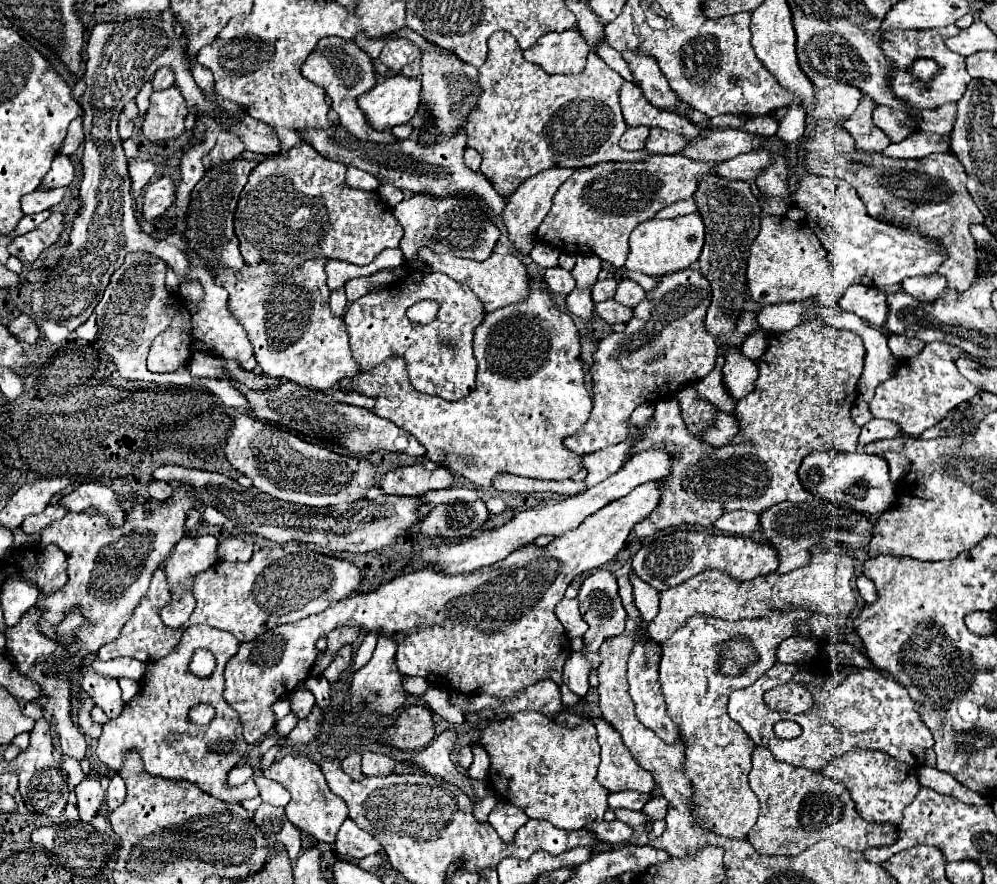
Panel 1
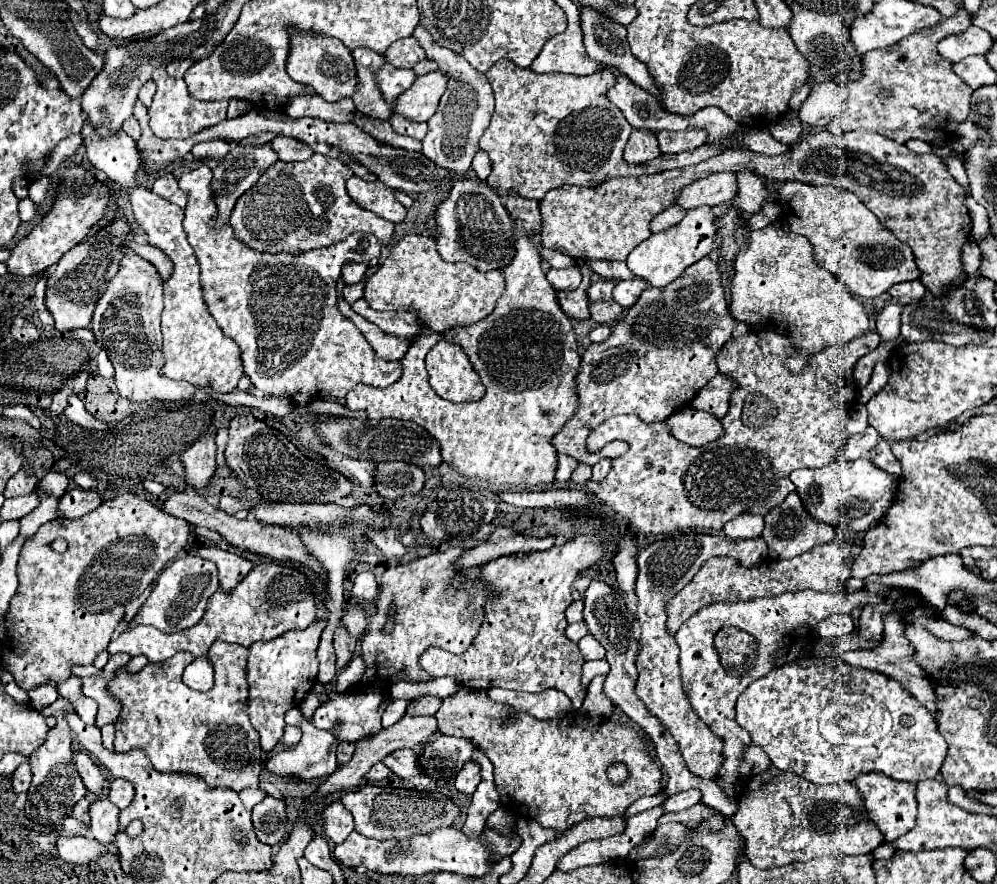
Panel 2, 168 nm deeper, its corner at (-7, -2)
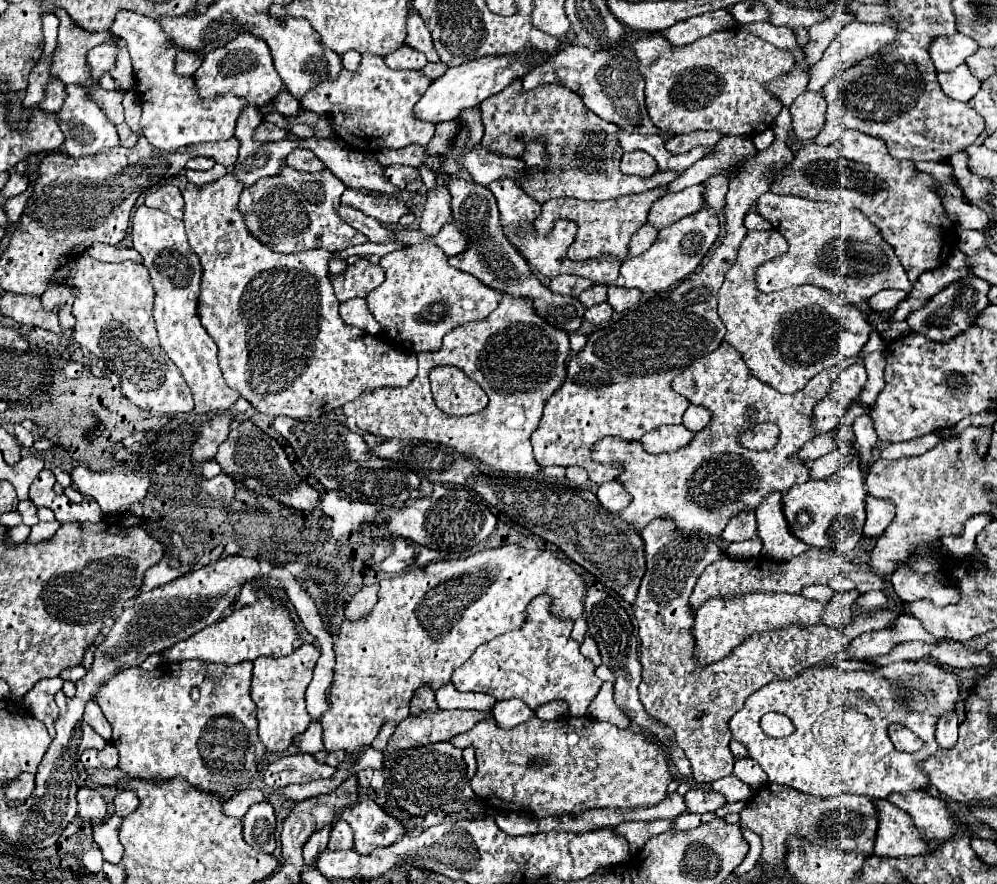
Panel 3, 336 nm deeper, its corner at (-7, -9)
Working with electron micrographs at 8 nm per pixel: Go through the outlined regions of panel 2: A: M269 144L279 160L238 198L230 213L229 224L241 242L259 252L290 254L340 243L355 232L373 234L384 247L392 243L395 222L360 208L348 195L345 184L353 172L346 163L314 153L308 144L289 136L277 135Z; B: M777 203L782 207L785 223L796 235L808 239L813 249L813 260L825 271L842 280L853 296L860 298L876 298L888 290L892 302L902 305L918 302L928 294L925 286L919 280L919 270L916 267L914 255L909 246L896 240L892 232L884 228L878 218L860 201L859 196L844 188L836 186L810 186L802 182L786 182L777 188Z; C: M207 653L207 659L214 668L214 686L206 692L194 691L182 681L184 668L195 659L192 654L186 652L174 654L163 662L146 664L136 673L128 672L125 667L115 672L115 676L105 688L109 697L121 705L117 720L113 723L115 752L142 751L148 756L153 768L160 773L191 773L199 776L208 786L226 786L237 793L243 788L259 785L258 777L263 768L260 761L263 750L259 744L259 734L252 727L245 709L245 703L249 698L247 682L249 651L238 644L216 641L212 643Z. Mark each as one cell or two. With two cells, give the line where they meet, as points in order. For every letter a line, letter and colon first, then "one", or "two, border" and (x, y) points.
A: two, border (315, 153), (303, 160), (279, 160)
B: two, border (918, 279), (899, 281), (887, 289)
C: one

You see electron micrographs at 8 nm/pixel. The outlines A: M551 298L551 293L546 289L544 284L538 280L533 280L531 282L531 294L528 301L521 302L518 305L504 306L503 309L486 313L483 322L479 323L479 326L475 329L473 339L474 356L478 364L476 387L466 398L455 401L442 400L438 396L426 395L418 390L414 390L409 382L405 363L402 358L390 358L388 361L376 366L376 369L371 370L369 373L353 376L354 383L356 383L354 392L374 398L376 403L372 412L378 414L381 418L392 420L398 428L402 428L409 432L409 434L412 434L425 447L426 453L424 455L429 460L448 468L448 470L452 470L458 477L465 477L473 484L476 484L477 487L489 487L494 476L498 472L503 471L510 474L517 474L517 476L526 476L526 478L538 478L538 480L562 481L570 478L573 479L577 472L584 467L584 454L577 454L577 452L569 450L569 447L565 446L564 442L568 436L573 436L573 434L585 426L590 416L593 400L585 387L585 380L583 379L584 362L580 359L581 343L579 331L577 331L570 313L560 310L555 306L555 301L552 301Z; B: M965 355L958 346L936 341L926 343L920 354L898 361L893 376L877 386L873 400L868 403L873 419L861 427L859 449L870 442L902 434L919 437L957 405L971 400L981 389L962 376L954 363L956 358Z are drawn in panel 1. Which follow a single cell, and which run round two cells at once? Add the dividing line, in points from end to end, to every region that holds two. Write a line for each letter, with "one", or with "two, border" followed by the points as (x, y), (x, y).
A: one
B: two, border (873, 419), (890, 419), (902, 429), (903, 433)

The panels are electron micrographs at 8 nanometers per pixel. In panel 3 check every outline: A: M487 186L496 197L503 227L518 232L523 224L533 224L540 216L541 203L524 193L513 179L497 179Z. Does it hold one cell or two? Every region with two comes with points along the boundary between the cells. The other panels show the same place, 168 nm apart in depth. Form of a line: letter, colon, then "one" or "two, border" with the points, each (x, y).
A: one

